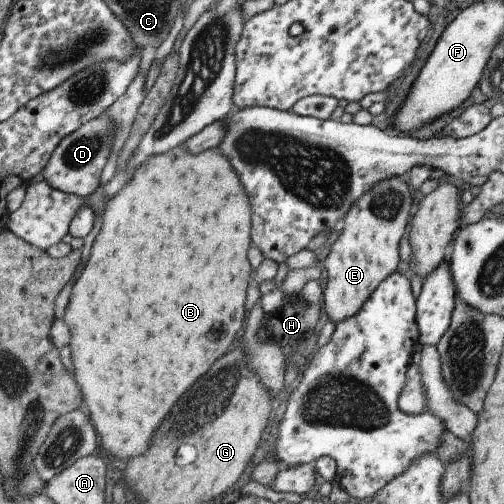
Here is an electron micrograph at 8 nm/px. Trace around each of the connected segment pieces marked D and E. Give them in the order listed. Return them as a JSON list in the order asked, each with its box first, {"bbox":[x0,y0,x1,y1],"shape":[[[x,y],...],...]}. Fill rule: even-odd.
[{"bbox":[43,117,114,199],"shape":[[[95,117],[64,136],[53,149],[43,168],[43,181],[64,193],[71,193],[84,199],[89,197],[98,188],[99,174],[108,160],[114,136],[113,126],[109,119]]]},{"bbox":[322,178,411,322],"shape":[[[390,178],[376,182],[354,205],[350,206],[336,229],[340,235],[329,248],[323,262],[327,280],[322,286],[322,308],[330,322],[338,322],[360,311],[377,285],[396,272],[398,244],[411,214],[411,192],[404,179]]]}]

